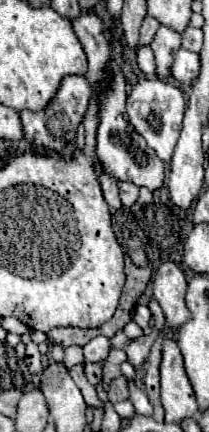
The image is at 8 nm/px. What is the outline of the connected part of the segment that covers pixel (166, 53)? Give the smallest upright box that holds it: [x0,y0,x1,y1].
[151,26,181,78]

